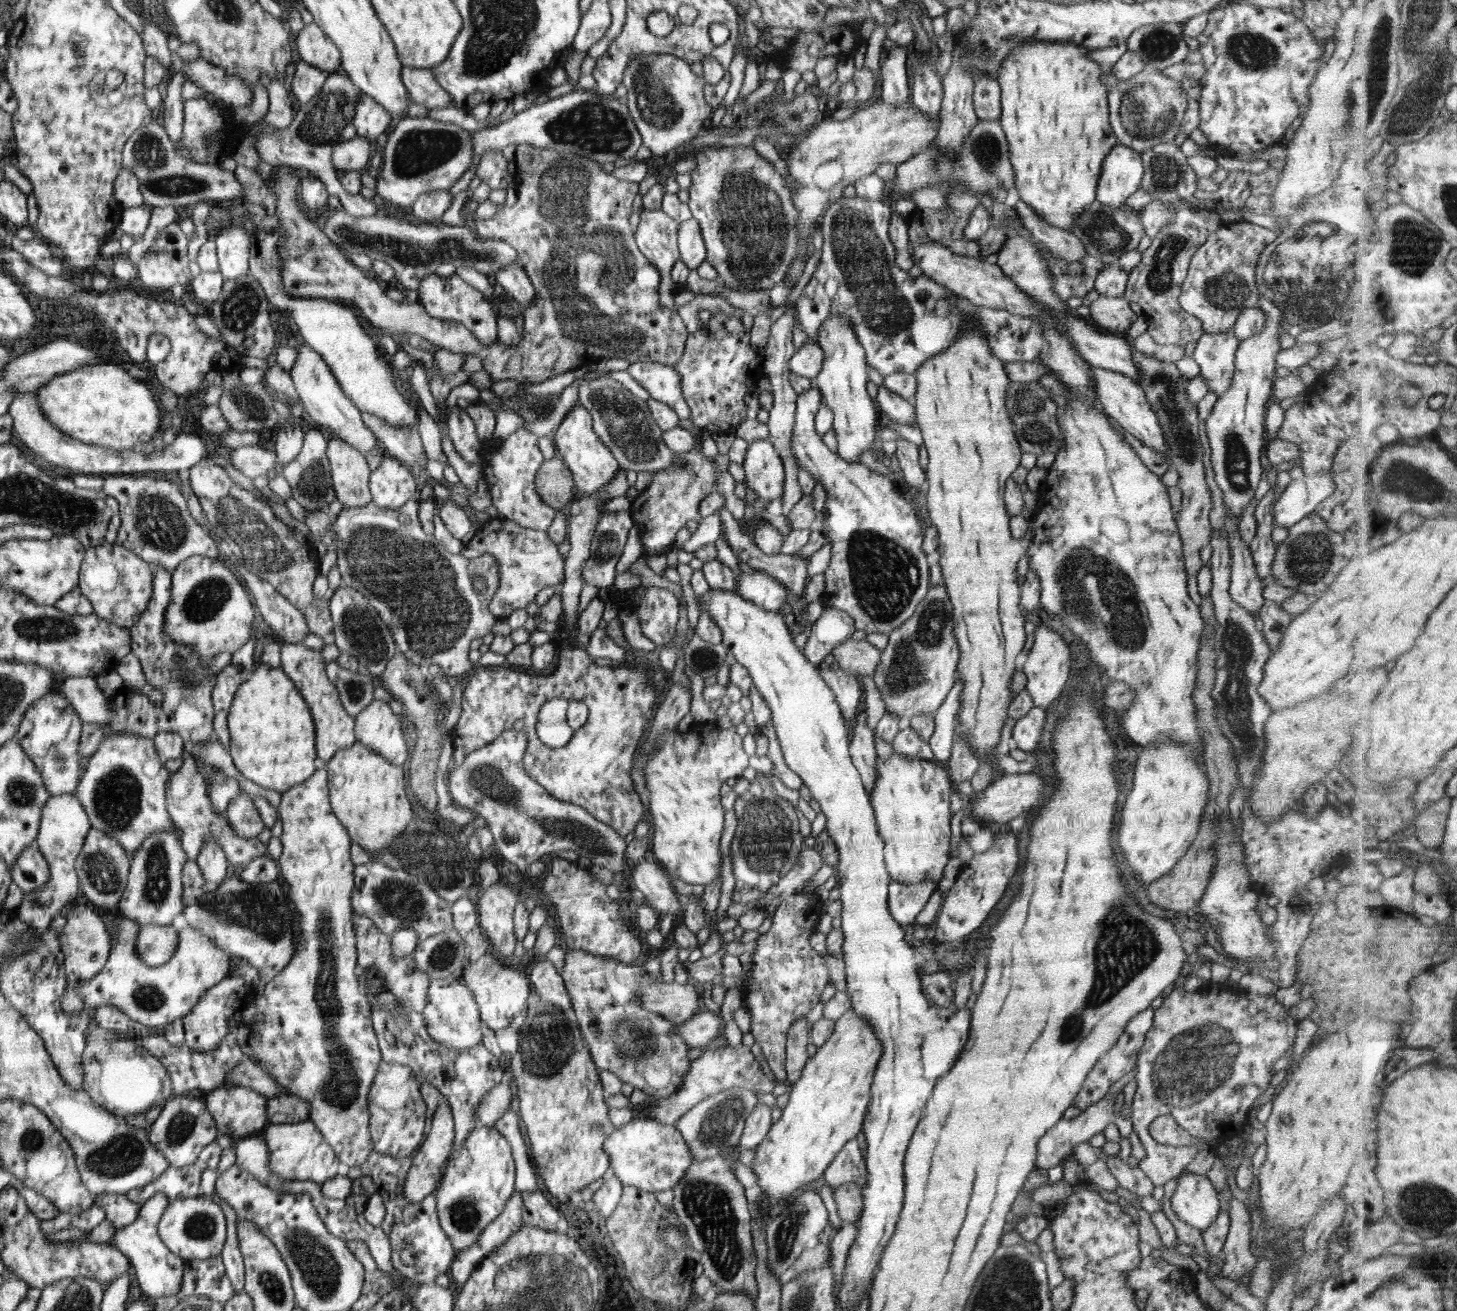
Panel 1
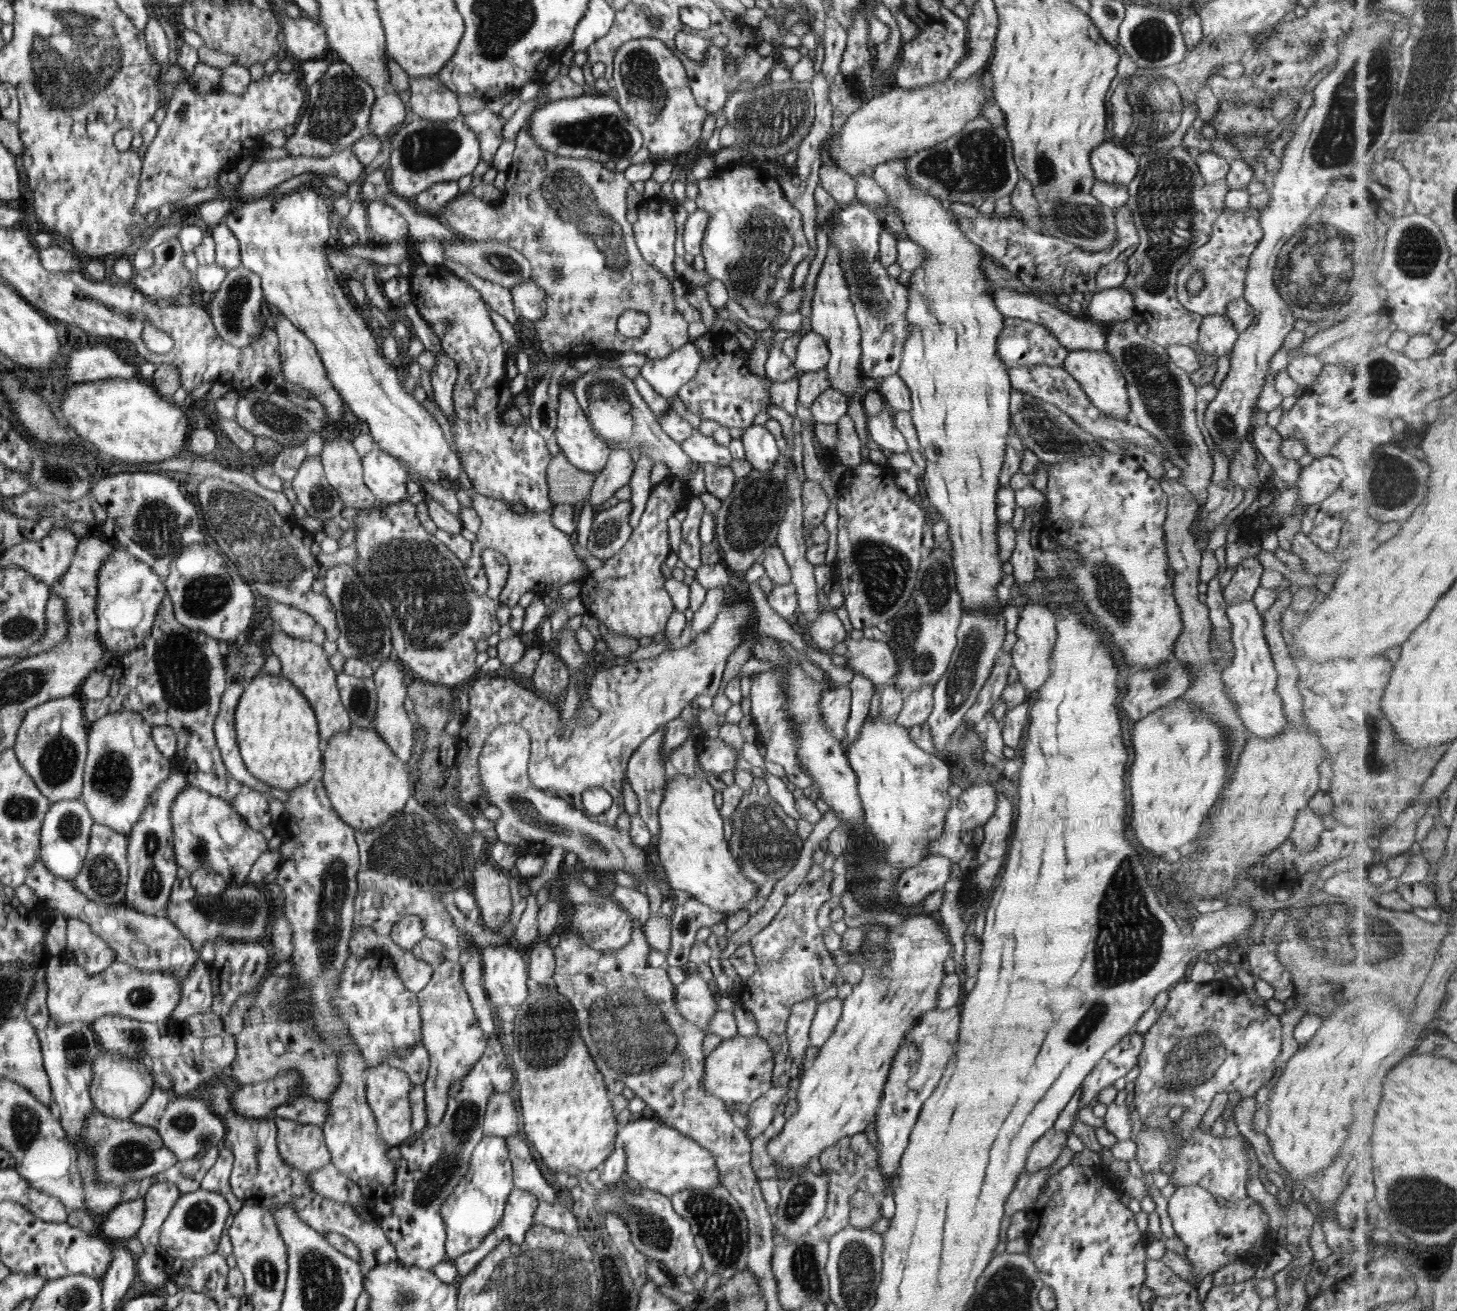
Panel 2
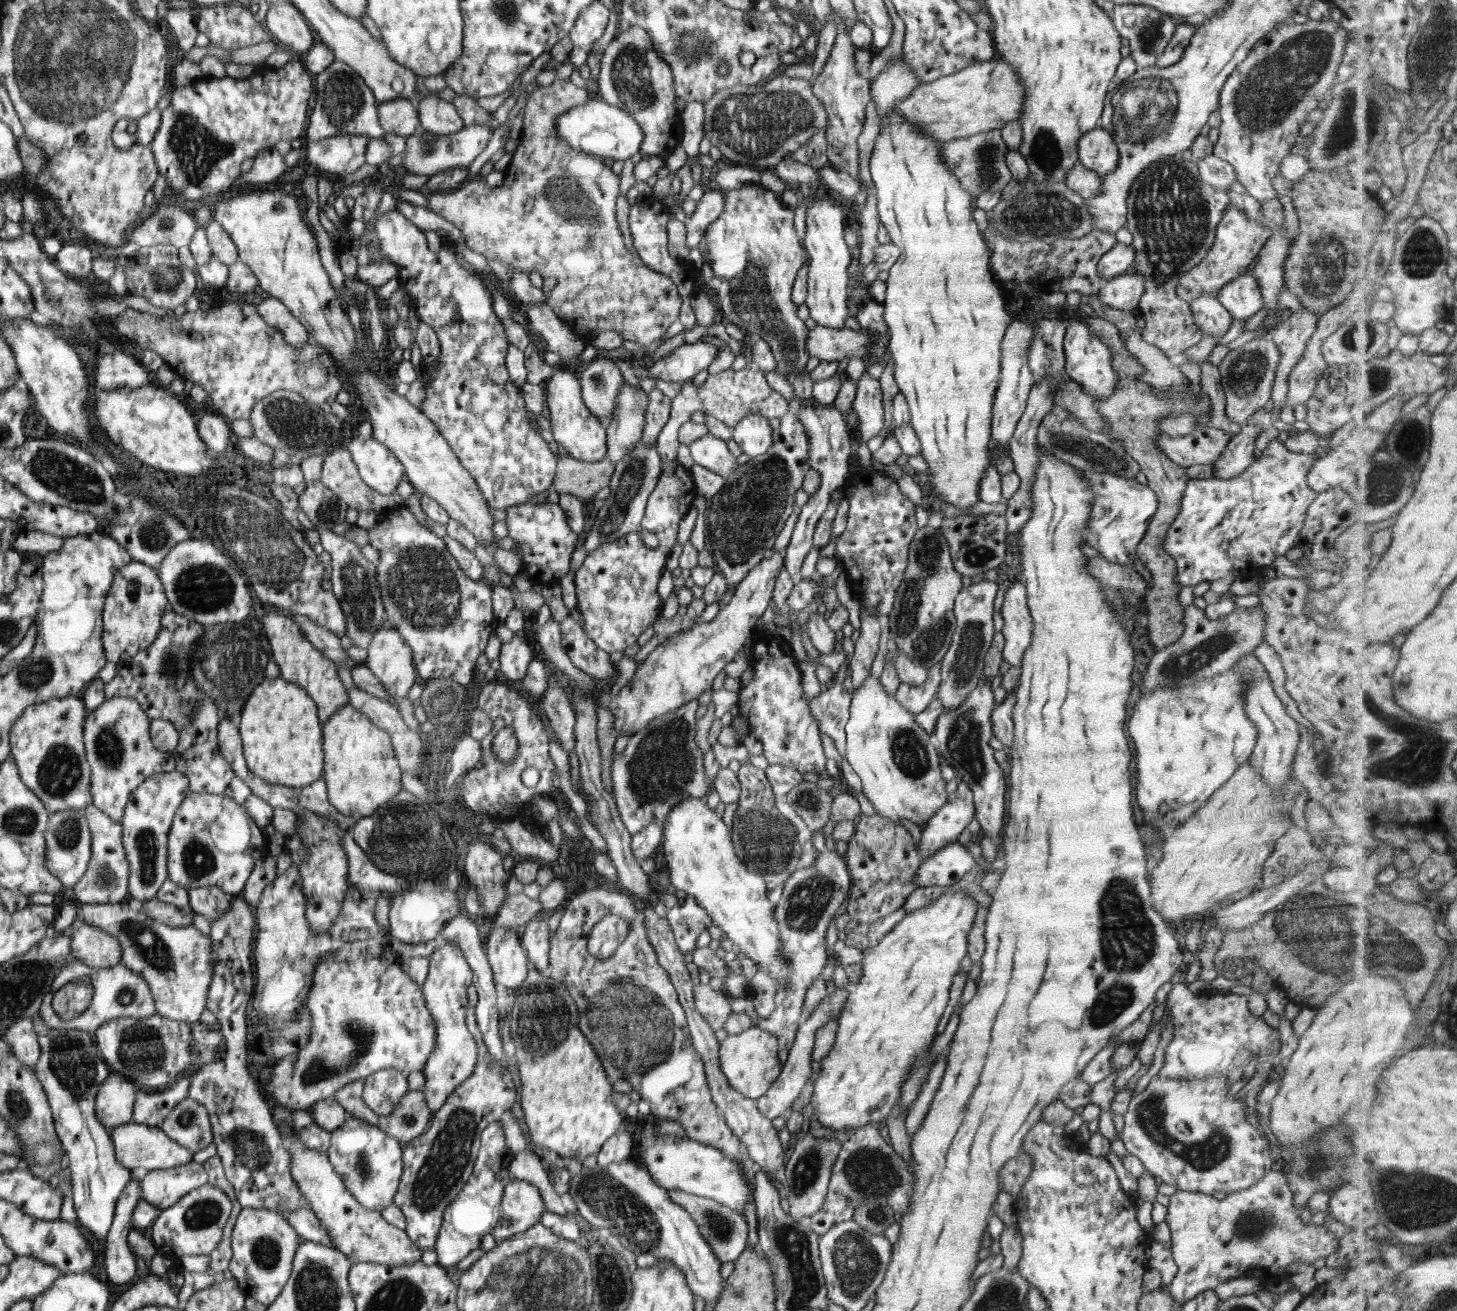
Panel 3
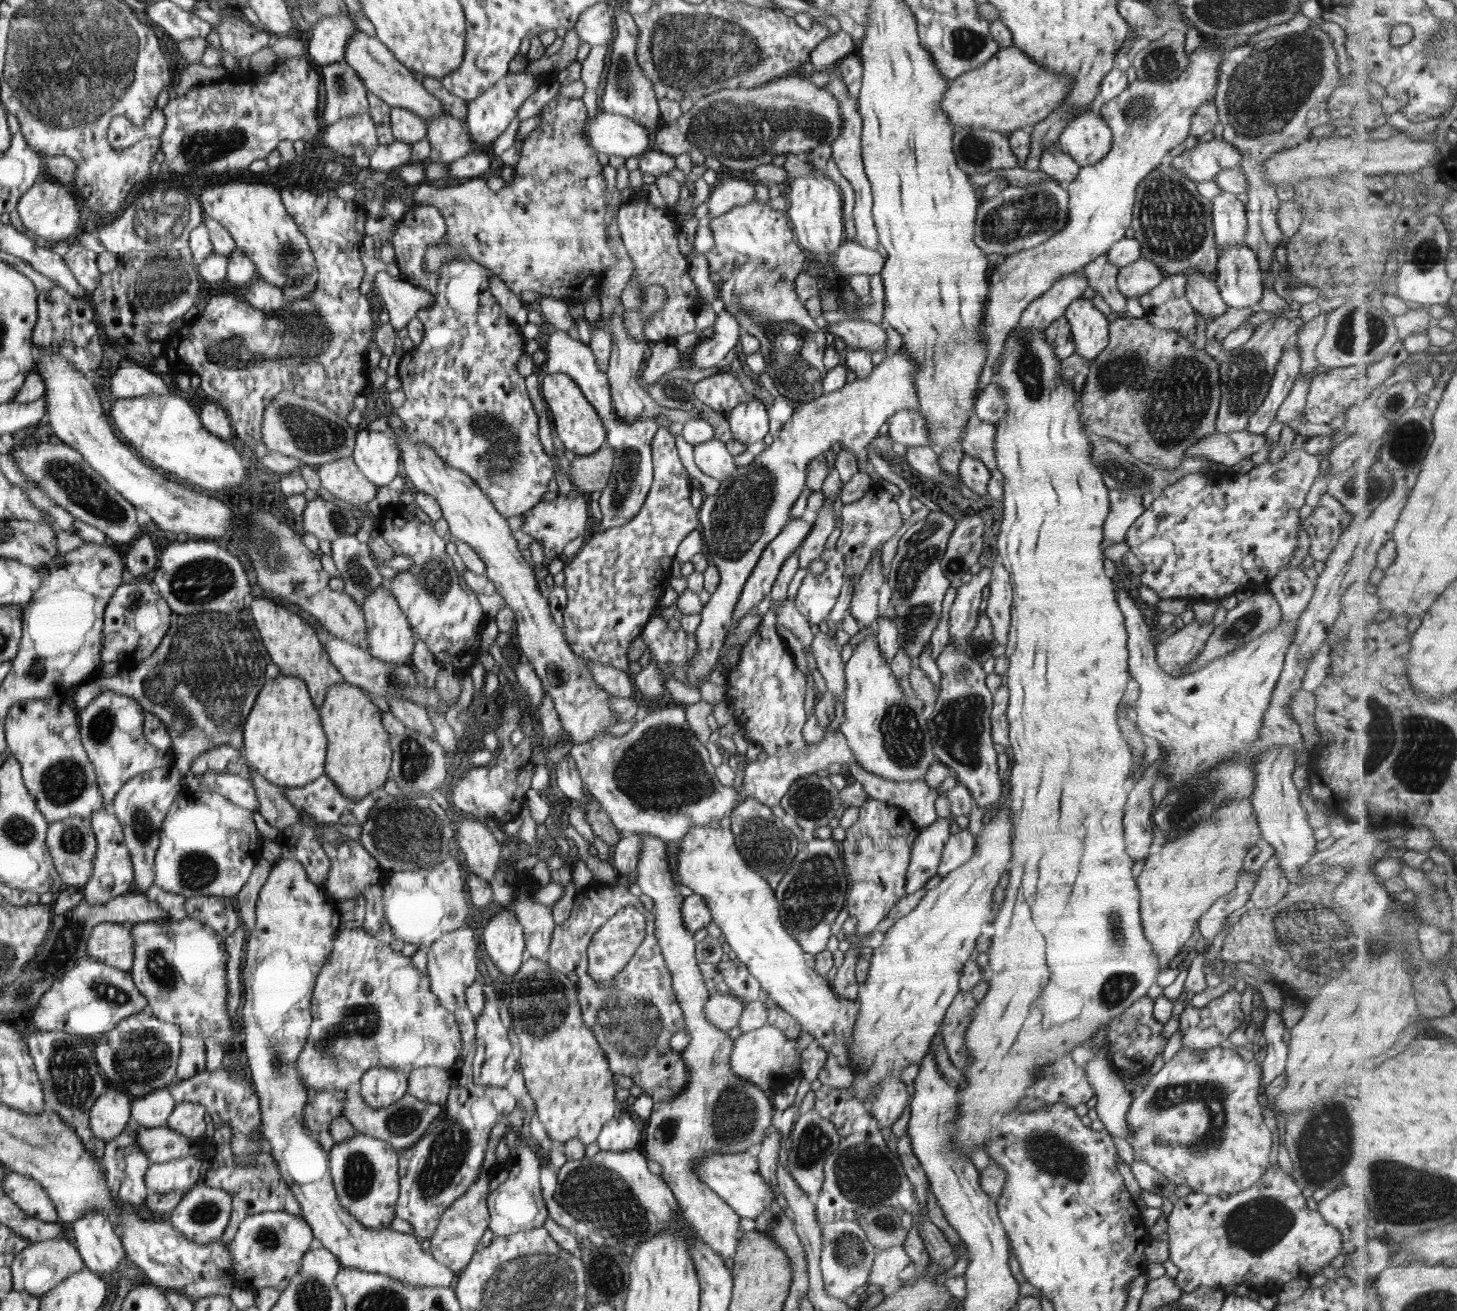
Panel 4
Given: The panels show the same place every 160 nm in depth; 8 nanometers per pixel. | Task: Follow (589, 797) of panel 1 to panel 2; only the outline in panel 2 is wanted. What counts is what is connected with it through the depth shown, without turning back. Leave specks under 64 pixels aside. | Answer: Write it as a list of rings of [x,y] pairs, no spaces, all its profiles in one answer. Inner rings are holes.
[[[742,589],[735,598],[730,598],[720,607],[716,620],[704,632],[699,635],[687,635],[681,648],[671,651],[663,651],[656,658],[628,662],[624,665],[615,665],[609,670],[598,670],[587,687],[586,696],[590,704],[598,710],[598,719],[592,725],[584,725],[578,714],[575,713],[571,721],[560,727],[556,717],[548,712],[548,699],[538,697],[526,688],[516,684],[515,680],[499,678],[495,675],[481,675],[474,682],[465,687],[469,698],[468,714],[461,720],[462,726],[458,736],[454,739],[457,744],[457,757],[454,766],[458,768],[460,776],[459,801],[469,806],[481,807],[484,804],[482,792],[477,788],[478,768],[477,759],[480,758],[480,750],[485,744],[487,735],[492,734],[502,722],[520,724],[528,733],[531,740],[530,756],[528,763],[528,777],[534,788],[549,792],[556,797],[564,799],[574,808],[585,812],[582,804],[582,794],[586,790],[600,788],[606,790],[612,796],[612,806],[599,815],[588,815],[593,821],[609,826],[616,826],[616,819],[624,809],[624,797],[622,781],[626,779],[627,764],[632,753],[650,736],[664,727],[670,720],[680,717],[681,712],[700,695],[708,695],[714,698],[720,692],[720,684],[724,676],[726,661],[734,652],[736,646],[740,646],[756,628],[756,620],[753,619],[755,602],[746,589]]]

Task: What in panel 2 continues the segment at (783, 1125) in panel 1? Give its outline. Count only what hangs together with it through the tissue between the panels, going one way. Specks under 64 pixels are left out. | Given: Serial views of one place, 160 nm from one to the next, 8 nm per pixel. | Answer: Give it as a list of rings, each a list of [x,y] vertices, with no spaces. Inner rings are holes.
[[[920,913],[910,916],[905,919],[902,924],[891,929],[890,936],[887,937],[889,938],[887,940],[887,945],[885,946],[885,948],[887,948],[887,956],[889,956],[889,959],[882,966],[876,962],[871,963],[864,955],[860,955],[859,953],[850,954],[851,962],[859,964],[863,968],[863,977],[857,985],[853,986],[852,994],[843,1000],[841,1017],[836,1023],[830,1038],[822,1045],[822,1048],[819,1048],[818,1056],[816,1056],[816,1059],[812,1062],[812,1066],[802,1071],[800,1076],[800,1087],[796,1093],[798,1111],[786,1120],[786,1124],[780,1134],[776,1138],[772,1138],[766,1146],[768,1155],[771,1157],[773,1164],[775,1166],[777,1165],[777,1167],[780,1166],[783,1172],[789,1172],[792,1176],[796,1171],[808,1170],[811,1159],[814,1157],[820,1158],[822,1150],[828,1150],[830,1146],[834,1146],[834,1143],[838,1143],[842,1138],[864,1133],[866,1127],[874,1122],[881,1098],[883,1097],[883,1088],[886,1086],[887,1076],[889,1075],[892,1061],[894,1060],[898,1049],[905,1043],[905,1035],[916,1026],[919,1018],[921,1018],[925,1012],[930,1012],[937,1008],[939,988],[946,975],[944,972],[944,962],[946,962],[946,958],[951,957],[953,951],[949,936],[946,935],[944,928],[942,928],[942,924],[940,924],[936,918],[932,917],[929,913]]]

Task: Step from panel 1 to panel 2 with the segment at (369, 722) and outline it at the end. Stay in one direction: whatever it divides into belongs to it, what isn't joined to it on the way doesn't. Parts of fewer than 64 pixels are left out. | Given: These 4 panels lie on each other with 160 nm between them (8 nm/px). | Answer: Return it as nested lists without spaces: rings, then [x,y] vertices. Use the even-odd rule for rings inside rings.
[[[388,658],[388,660],[384,660],[384,662],[369,670],[369,673],[374,678],[374,683],[376,683],[377,704],[374,723],[368,728],[378,732],[394,754],[408,764],[408,760],[412,756],[414,736],[412,736],[412,722],[410,722],[410,718],[408,718],[408,714],[404,710],[404,700],[406,700],[404,670],[392,658]]]

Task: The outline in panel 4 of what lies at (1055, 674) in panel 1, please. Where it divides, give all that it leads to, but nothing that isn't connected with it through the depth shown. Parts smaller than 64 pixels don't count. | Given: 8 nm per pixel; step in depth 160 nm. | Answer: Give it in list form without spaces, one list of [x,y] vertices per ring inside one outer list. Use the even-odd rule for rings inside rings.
[[[999,558],[991,566],[991,579],[989,582],[990,596],[986,604],[986,613],[993,625],[993,633],[1000,645],[1008,644],[1008,631],[1011,621],[1011,604],[1013,590],[1009,572]]]

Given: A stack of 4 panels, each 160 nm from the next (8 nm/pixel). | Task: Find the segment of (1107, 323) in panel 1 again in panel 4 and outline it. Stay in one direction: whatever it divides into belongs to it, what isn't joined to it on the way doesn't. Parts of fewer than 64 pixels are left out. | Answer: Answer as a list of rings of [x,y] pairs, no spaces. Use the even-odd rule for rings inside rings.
[[[1142,256],[1119,268],[1117,287],[1126,298],[1140,298],[1163,281],[1163,270]]]

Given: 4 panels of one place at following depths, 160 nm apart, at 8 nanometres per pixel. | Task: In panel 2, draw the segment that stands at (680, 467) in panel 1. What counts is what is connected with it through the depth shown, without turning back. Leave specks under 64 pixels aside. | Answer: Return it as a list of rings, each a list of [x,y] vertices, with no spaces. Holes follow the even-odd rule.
[[[672,474],[654,485],[627,543],[583,580],[579,591],[582,609],[593,613],[611,632],[639,640],[665,630],[670,614],[675,611],[672,597],[665,589],[665,577],[660,571],[660,566],[671,553],[668,518],[685,508],[692,496],[688,482]]]

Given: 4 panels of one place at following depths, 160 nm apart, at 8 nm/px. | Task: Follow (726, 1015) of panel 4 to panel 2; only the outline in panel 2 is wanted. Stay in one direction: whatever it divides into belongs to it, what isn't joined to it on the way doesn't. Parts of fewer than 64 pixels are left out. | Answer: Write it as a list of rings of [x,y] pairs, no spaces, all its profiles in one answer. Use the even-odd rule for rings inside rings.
[[[690,972],[688,978],[680,985],[675,986],[675,1003],[680,1014],[687,1018],[692,1024],[695,1024],[703,1031],[709,1025],[710,1020],[717,1013],[719,994],[712,982],[706,982],[698,973]]]

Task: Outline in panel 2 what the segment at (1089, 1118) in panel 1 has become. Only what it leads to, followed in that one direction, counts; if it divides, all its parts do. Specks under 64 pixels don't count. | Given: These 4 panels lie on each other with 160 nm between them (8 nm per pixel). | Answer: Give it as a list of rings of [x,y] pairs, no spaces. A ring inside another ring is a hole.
[[[1050,1129],[1037,1142],[1032,1144],[1024,1173],[1034,1174],[1043,1169],[1052,1167],[1058,1157],[1061,1155],[1064,1148],[1068,1148],[1067,1140],[1069,1138],[1068,1131],[1056,1131]]]

